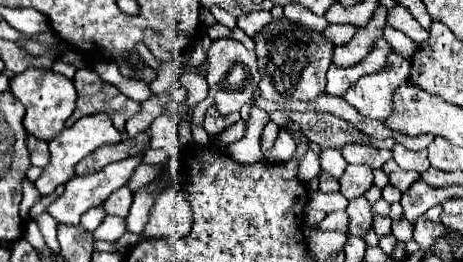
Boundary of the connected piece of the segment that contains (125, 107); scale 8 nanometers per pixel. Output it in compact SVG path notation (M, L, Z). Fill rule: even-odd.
M77 70L73 82L77 88L77 108L69 116L67 126L73 126L83 116L105 112L123 134L125 122L141 108L139 102L121 94L113 84L103 82L93 70Z

